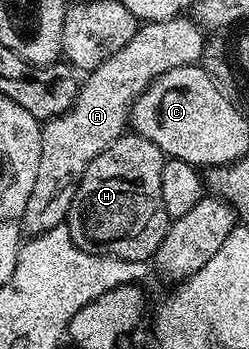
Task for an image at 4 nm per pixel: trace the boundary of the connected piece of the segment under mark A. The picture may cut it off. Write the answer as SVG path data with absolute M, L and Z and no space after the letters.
M192 17L145 22L137 26L134 37L130 37L130 41L126 41L114 57L87 72L72 108L47 120L41 131L39 128L42 153L38 161L38 177L34 177L34 189L30 193L30 201L26 201L22 220L23 230L29 236L40 235L67 220L76 186L86 173L88 163L125 134L130 123L132 102L162 73L175 67L199 64L205 38L205 28Z

